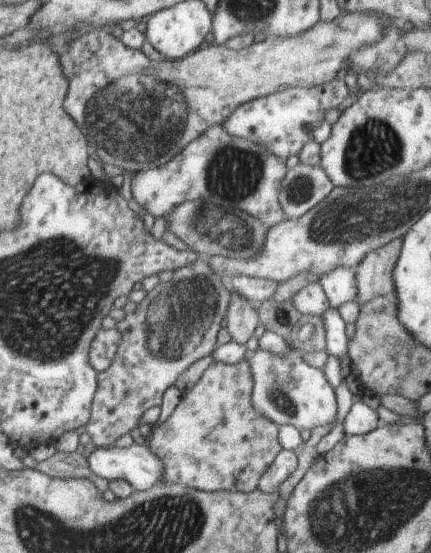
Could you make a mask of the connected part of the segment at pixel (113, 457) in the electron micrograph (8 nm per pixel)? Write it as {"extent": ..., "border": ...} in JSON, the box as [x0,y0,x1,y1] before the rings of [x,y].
{"extent":[88,443,163,492],"border":[[[134,443],[130,447],[100,447],[88,458],[93,476],[109,481],[122,479],[138,492],[147,491],[163,478],[163,462],[146,444]]]}

